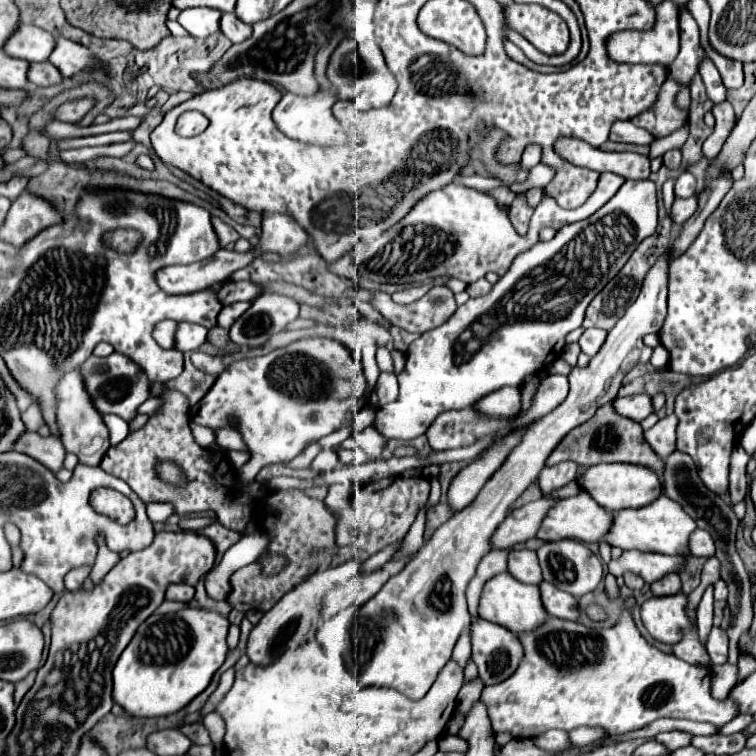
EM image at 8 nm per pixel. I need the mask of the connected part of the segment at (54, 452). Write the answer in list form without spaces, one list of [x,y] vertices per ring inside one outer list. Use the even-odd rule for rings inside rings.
[[[26,432],[16,442],[14,450],[22,452],[22,454],[28,454],[28,456],[34,456],[38,462],[42,462],[52,472],[58,472],[60,468],[64,468],[66,450],[64,450],[58,436],[42,438],[36,432]]]

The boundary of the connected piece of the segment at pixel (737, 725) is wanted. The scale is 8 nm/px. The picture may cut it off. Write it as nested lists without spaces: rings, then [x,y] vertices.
[[[740,714],[740,716],[736,716],[732,722],[728,722],[726,726],[720,726],[720,728],[718,728],[718,734],[720,734],[720,736],[726,736],[726,734],[732,734],[732,732],[742,732],[750,722],[752,722],[752,716]]]

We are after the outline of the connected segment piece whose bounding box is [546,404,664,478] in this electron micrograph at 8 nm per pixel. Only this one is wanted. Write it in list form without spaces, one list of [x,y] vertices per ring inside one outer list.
[[[604,404],[596,410],[596,414],[588,422],[580,424],[570,434],[566,434],[566,438],[562,438],[562,442],[552,450],[546,464],[552,466],[562,460],[572,460],[572,462],[578,462],[580,466],[588,468],[588,466],[600,464],[600,462],[632,462],[632,464],[644,464],[648,468],[654,468],[658,472],[658,476],[662,478],[664,460],[654,454],[654,450],[644,440],[642,432],[644,430],[638,422],[618,416],[614,412],[612,404]]]

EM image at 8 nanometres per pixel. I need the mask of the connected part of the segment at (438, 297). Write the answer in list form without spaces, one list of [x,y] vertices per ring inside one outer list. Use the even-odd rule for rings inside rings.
[[[446,286],[432,288],[424,298],[418,302],[412,302],[410,306],[396,304],[386,292],[372,292],[370,304],[394,326],[400,326],[408,332],[428,332],[430,328],[436,328],[444,324],[456,310],[452,290]]]

